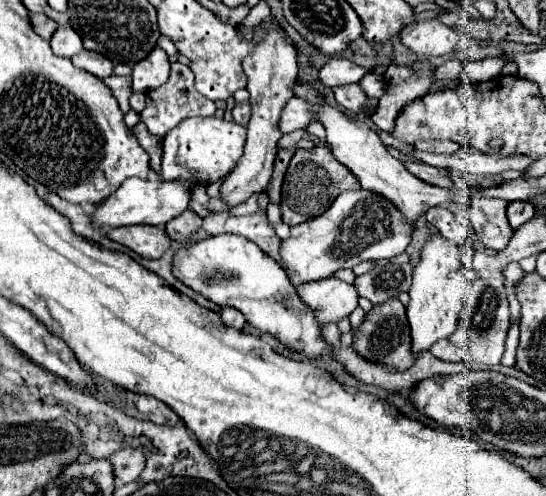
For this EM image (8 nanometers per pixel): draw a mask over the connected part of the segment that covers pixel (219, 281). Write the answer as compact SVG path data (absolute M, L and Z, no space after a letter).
M232 233L210 235L178 249L172 265L172 275L178 281L220 307L236 307L244 313L246 321L262 333L270 333L280 343L302 351L306 357L332 359L312 311L308 311L296 295L286 271L272 257L264 255L256 243Z

